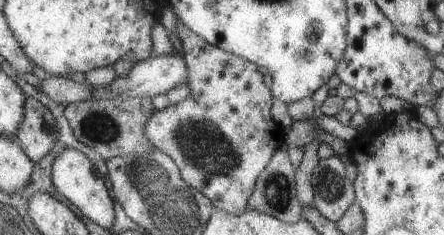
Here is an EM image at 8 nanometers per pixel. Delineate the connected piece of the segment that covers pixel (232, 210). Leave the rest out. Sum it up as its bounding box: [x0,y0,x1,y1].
[142,19,284,215]

